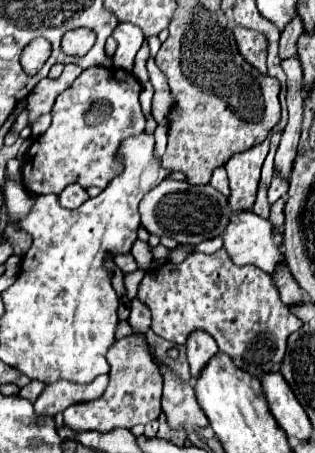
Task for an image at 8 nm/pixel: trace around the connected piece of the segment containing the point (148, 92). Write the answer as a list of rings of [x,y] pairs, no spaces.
[[[145,82],[142,84],[142,94],[140,94],[140,102],[142,102],[142,110],[146,116],[150,116],[150,102],[154,96],[154,88],[151,83]]]

